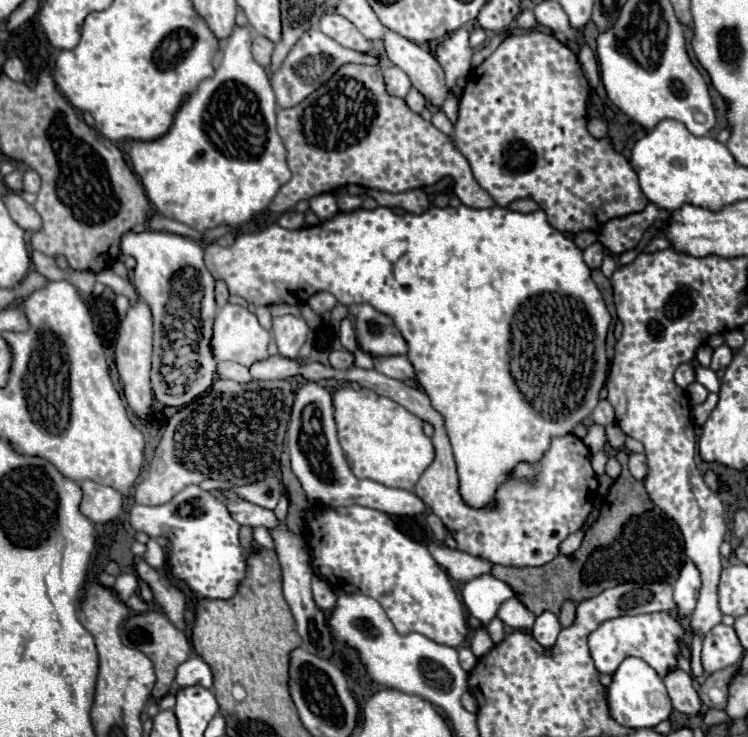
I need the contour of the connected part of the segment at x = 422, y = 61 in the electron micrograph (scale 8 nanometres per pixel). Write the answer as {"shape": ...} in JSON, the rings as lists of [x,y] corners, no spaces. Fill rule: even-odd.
{"shape":[[[392,30],[384,36],[384,46],[386,46],[388,60],[392,60],[396,66],[400,66],[408,74],[412,86],[432,106],[440,108],[446,100],[444,70],[440,68],[436,58],[430,54],[430,50],[410,42],[408,38]]]}

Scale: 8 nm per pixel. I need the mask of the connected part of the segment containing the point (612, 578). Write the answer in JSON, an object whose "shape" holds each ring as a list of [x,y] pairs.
{"shape":[[[620,450],[616,458],[622,464],[622,474],[608,492],[612,498],[600,508],[600,518],[586,530],[580,548],[572,556],[558,556],[538,568],[494,566],[492,576],[506,582],[532,614],[538,616],[544,610],[558,614],[560,604],[566,598],[580,602],[624,582],[674,584],[678,580],[684,550],[680,528],[674,520],[664,516],[656,504],[652,504],[644,484],[632,478],[626,466],[628,454]]]}

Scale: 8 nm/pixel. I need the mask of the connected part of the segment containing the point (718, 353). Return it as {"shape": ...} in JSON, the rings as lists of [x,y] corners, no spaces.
{"shape":[[[722,344],[722,346],[718,346],[718,348],[714,350],[710,368],[716,372],[716,370],[720,370],[720,368],[726,368],[726,366],[730,364],[730,360],[732,360],[732,350],[730,350],[726,344]]]}

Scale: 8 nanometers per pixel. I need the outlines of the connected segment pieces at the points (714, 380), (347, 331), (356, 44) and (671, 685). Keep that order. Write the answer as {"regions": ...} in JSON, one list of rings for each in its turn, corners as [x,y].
{"regions":[[[[694,362],[694,372],[696,372],[696,382],[700,382],[702,386],[706,386],[710,392],[718,392],[720,390],[718,376],[710,368],[704,368],[698,362]]],[[[348,318],[342,320],[342,326],[340,326],[340,342],[342,346],[348,350],[348,352],[356,352],[358,350],[358,342],[356,342],[356,334],[354,334],[354,326]]],[[[328,12],[320,18],[320,30],[332,36],[338,44],[344,44],[346,48],[356,48],[358,52],[372,50],[370,40],[366,40],[350,20],[336,12]]],[[[672,668],[664,676],[664,684],[674,708],[688,716],[700,714],[700,698],[692,686],[692,676],[682,668]]]]}

